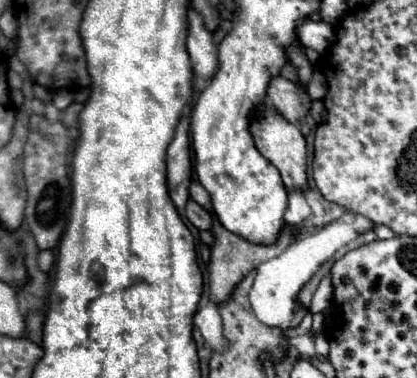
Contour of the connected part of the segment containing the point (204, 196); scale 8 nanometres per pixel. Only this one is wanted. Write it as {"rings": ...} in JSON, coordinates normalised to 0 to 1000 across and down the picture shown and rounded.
{"rings":[[[463,479],[463,484],[458,484],[458,495],[453,495],[453,505],[458,505],[458,526],[463,526],[468,537],[477,537],[492,558],[511,558],[511,553],[506,553],[501,511],[487,500],[487,489],[482,489],[482,484]]]}

